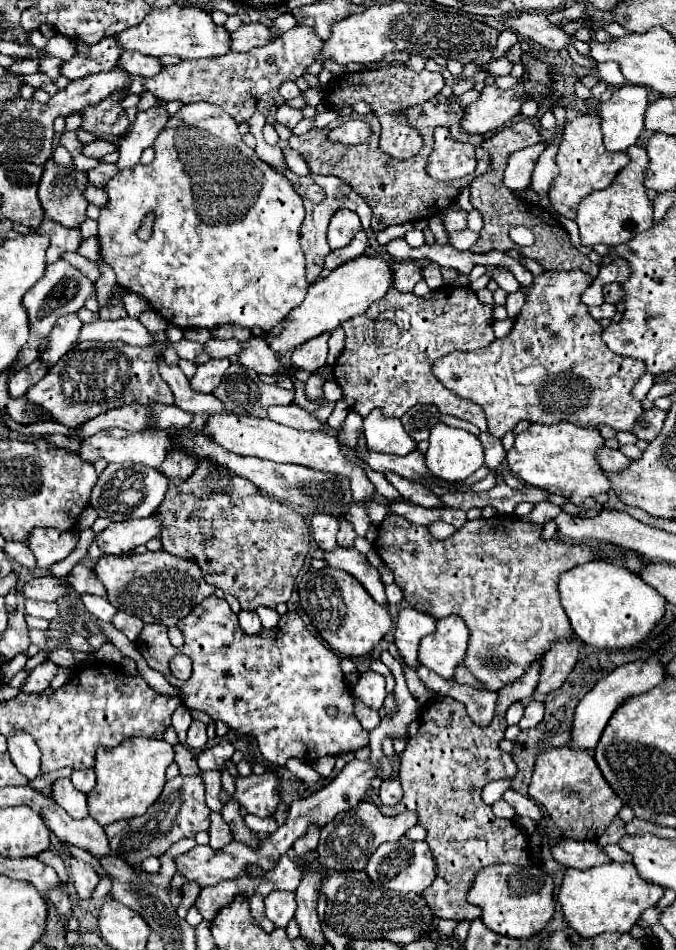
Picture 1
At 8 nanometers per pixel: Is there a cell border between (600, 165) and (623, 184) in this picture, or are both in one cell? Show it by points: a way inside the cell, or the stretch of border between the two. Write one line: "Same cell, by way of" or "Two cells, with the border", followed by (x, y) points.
Two cells, with the border (575, 221), (577, 208), (581, 200), (593, 192), (593, 190), (607, 188), (615, 179), (615, 176), (631, 162), (627, 151)

